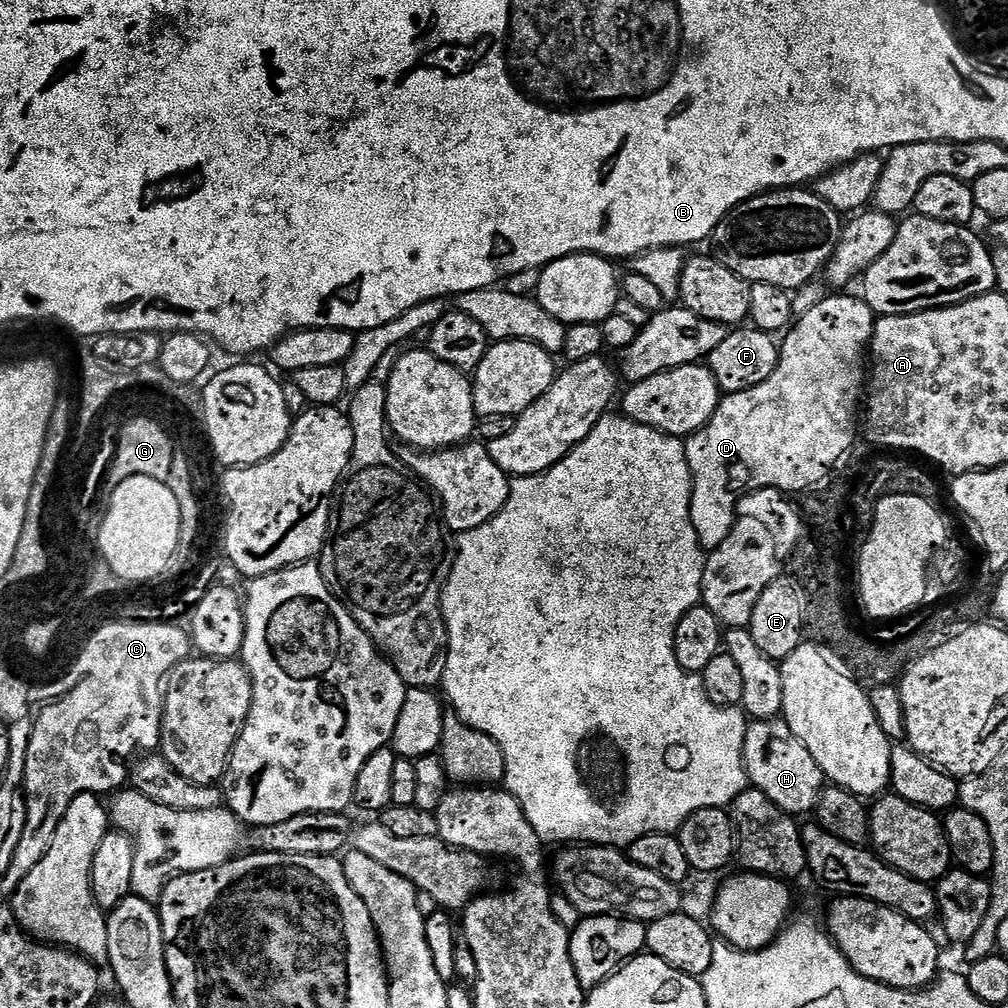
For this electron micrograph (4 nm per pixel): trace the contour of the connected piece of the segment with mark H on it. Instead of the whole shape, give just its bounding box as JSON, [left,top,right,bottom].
[744,718,826,818]

